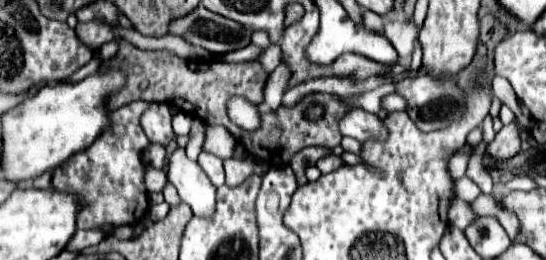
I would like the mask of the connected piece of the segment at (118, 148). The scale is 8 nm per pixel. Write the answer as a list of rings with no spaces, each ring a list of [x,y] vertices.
[[[136,100],[118,108],[114,112],[114,126],[110,126],[102,138],[96,138],[92,146],[76,152],[54,170],[52,186],[56,190],[78,194],[84,204],[78,216],[78,228],[98,228],[104,224],[134,226],[142,222],[142,216],[146,216],[150,200],[144,186],[142,150],[148,146],[148,138],[140,126],[140,116],[148,110],[148,106],[150,102]]]

